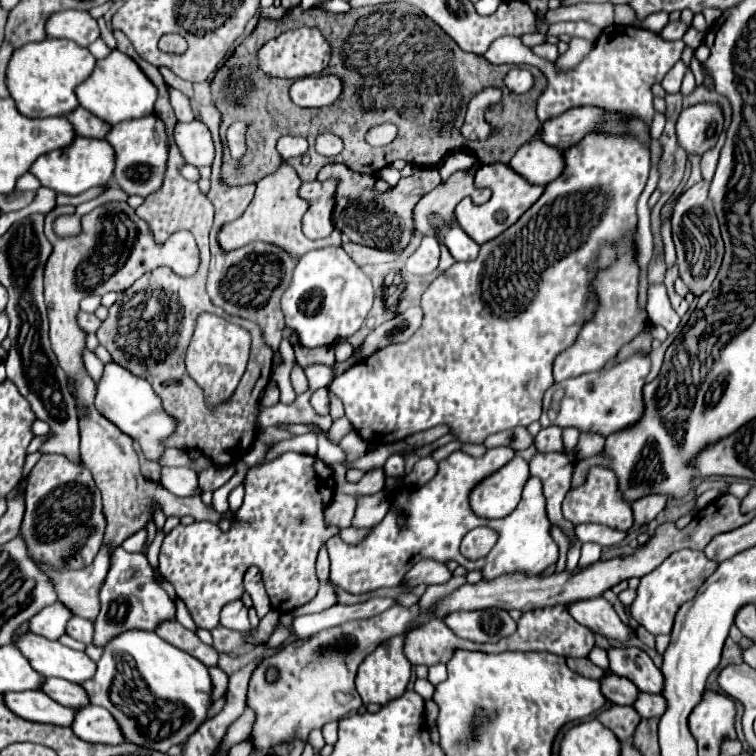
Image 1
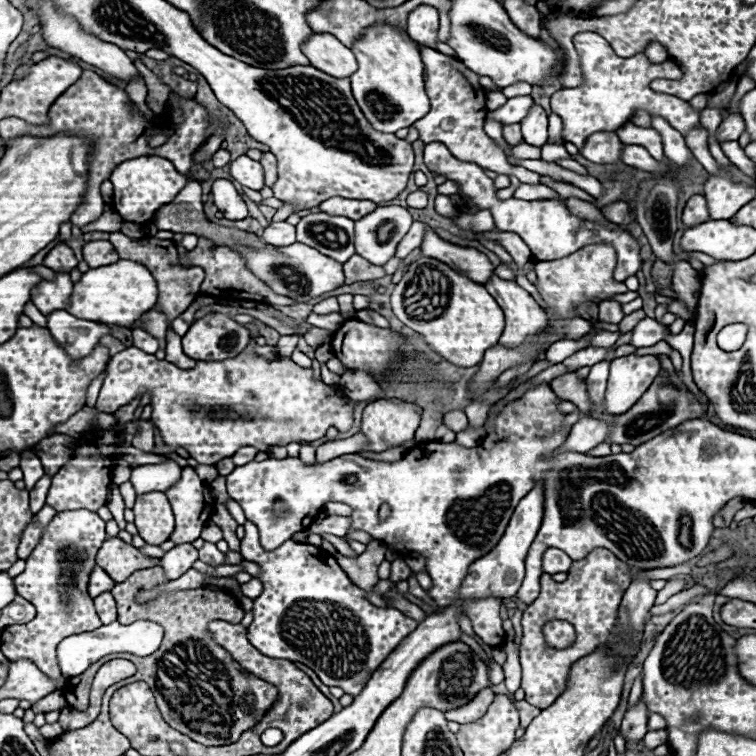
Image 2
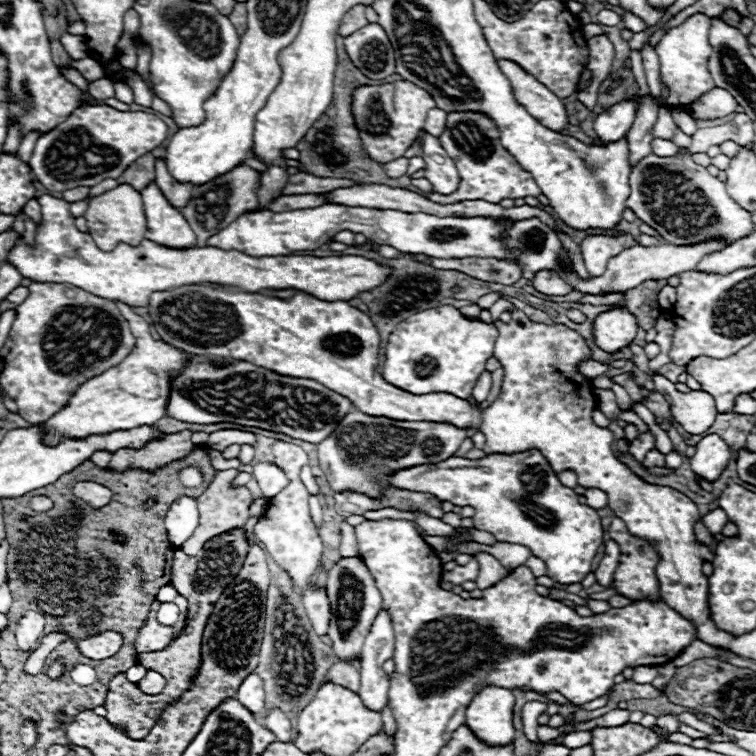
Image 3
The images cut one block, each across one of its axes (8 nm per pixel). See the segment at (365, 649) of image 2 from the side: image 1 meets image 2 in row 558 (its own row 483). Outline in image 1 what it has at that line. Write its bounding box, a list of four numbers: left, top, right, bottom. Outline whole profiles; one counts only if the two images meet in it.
[160,452,340,630]

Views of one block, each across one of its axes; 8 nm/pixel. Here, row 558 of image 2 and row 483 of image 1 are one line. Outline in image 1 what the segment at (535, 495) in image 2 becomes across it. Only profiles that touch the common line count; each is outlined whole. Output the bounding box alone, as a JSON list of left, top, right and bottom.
[472,454,528,520]

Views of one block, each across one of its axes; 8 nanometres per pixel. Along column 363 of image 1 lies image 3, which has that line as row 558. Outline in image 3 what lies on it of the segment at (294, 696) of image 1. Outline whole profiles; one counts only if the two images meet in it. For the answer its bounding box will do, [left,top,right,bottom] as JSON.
[608,518,662,602]

